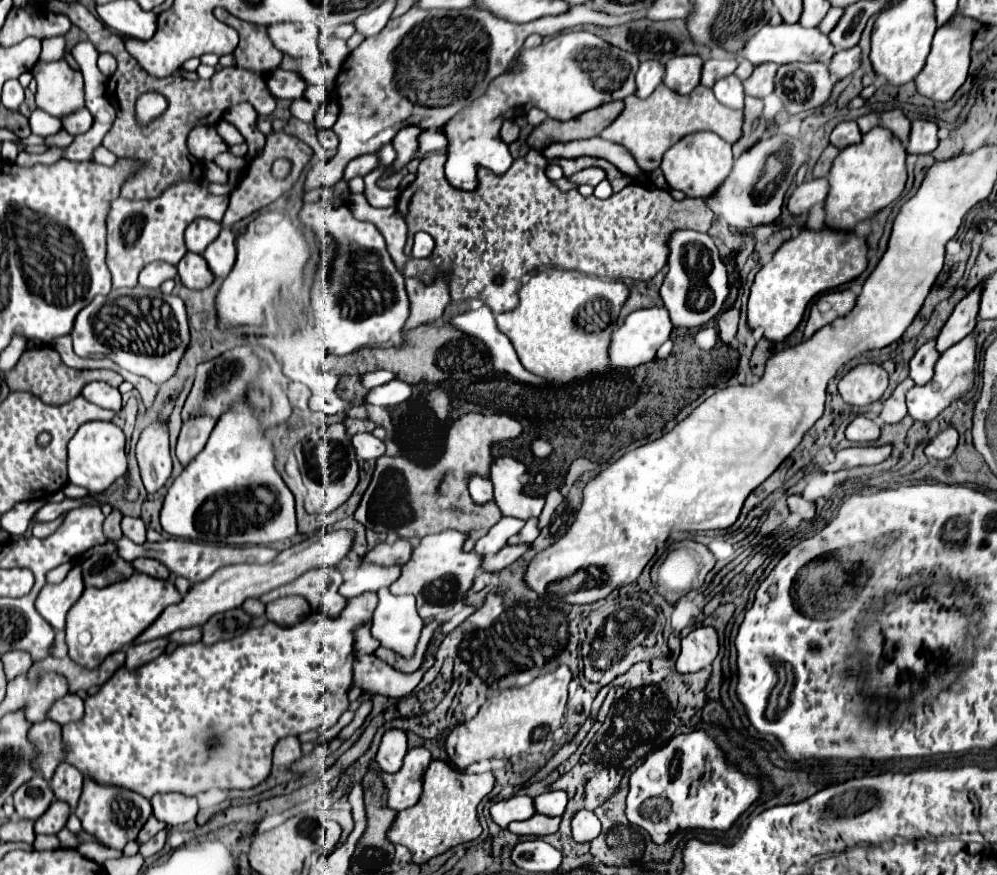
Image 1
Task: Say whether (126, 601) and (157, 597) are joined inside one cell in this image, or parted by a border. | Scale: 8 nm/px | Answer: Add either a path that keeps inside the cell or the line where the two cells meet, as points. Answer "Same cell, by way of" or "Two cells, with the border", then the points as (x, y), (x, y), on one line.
Same cell, by way of (134, 591)

